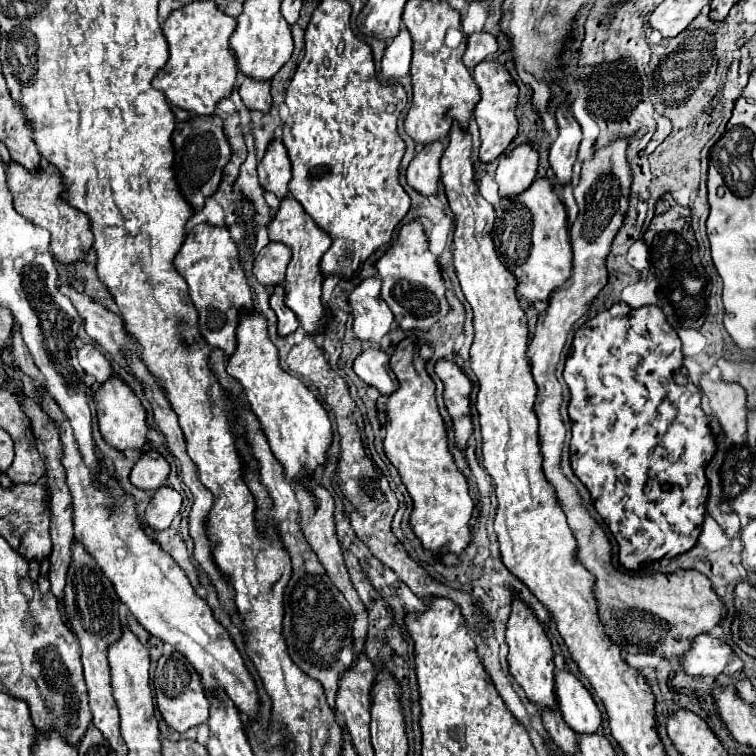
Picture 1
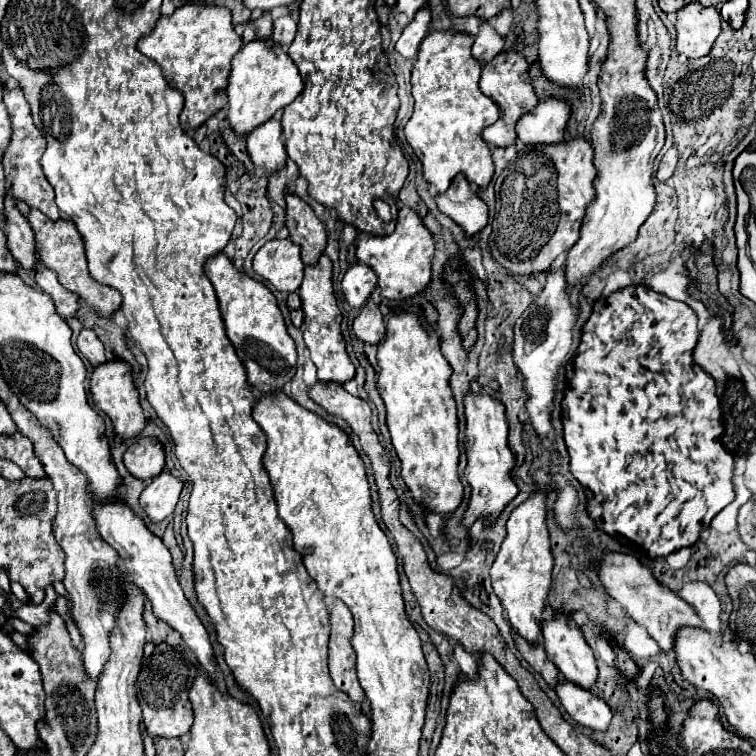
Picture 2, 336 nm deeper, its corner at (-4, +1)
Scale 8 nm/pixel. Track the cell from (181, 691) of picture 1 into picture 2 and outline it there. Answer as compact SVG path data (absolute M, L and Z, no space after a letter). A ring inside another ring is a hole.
M161 642L155 646L153 654L143 660L143 668L137 676L137 700L143 708L143 724L151 738L179 738L189 732L193 724L193 712L187 698L187 690L195 678L195 666L191 658L177 646L169 646L167 642Z

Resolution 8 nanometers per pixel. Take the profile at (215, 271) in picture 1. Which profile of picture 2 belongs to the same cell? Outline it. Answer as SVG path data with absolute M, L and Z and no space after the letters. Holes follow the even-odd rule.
M217 254L213 260L209 258L205 264L205 274L215 286L227 338L247 368L249 384L255 386L261 394L275 394L275 390L281 392L297 372L297 348L293 338L287 334L285 320L275 296L265 284L235 270L225 254Z

